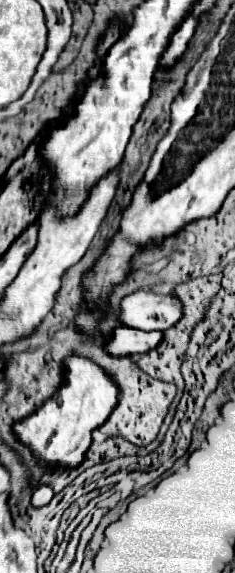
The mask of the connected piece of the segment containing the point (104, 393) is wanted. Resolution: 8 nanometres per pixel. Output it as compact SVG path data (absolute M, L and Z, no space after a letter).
M82 356L66 358L62 386L54 392L50 402L44 402L30 418L18 422L16 438L26 444L46 470L72 470L84 462L84 454L92 444L92 432L110 418L118 404L120 390L116 382L96 362Z

